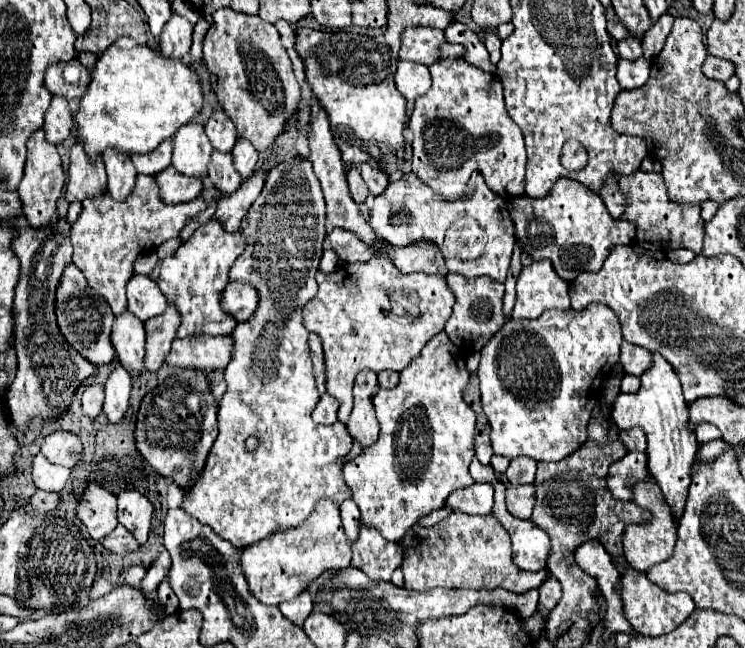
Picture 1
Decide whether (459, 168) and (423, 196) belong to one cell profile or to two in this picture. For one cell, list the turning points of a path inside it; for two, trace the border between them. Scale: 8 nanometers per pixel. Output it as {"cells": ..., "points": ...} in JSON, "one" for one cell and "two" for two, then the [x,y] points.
{"cells":"two","points":[[412,170],[423,183],[426,183],[444,200],[464,196],[468,182],[471,181],[470,176],[474,172],[482,173],[485,180]]}

